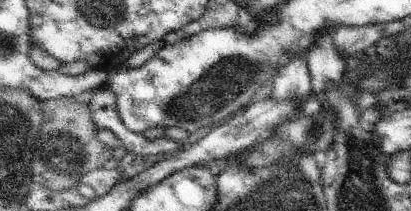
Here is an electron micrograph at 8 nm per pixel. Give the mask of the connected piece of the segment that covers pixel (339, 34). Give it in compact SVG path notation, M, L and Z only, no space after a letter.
M341 25L335 30L335 47L339 55L345 57L354 57L362 53L368 47L380 45L379 37L383 31L388 31L386 25L364 25L363 27L347 27Z

